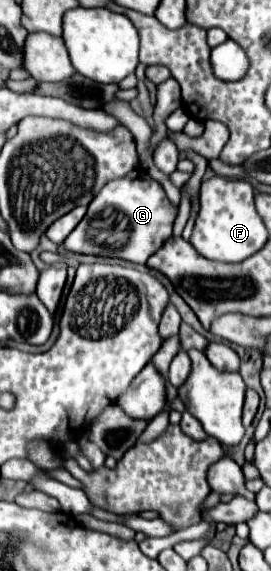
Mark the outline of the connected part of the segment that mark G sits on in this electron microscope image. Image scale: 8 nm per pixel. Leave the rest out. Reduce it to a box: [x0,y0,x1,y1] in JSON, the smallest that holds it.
[63,169,177,263]

